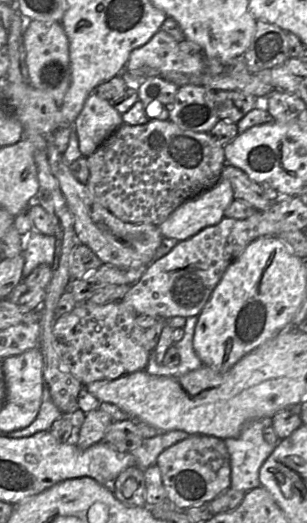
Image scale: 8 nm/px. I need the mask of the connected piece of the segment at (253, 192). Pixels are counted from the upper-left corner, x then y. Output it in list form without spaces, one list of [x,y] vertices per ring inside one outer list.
[[[226,163],[222,170],[222,176],[230,181],[234,198],[246,201],[257,211],[268,210],[275,204],[276,201],[269,200],[262,187],[252,181],[242,170]]]

